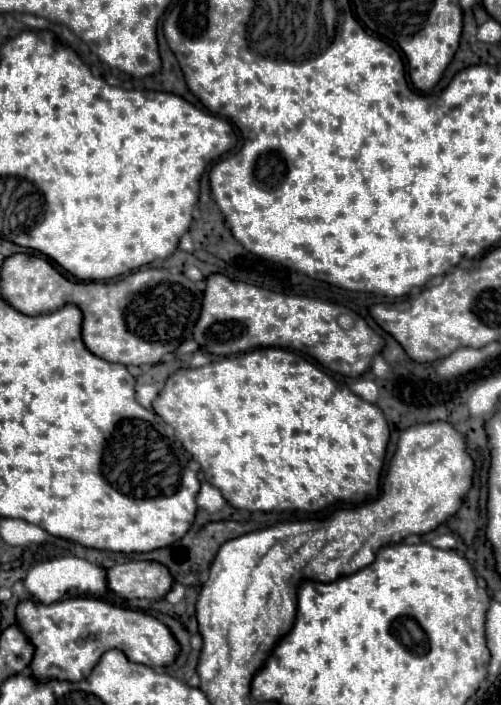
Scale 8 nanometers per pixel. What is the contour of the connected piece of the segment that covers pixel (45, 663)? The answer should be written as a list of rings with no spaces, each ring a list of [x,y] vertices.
[[[69,598],[53,604],[25,600],[17,606],[17,622],[35,644],[31,674],[41,682],[49,678],[69,682],[85,680],[99,658],[111,648],[119,648],[131,662],[151,668],[167,666],[179,654],[173,632],[161,620],[99,598]]]

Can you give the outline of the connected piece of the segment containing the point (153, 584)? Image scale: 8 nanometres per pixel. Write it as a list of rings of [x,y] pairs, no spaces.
[[[127,562],[107,570],[109,590],[123,598],[161,600],[173,586],[171,572],[159,562]]]

